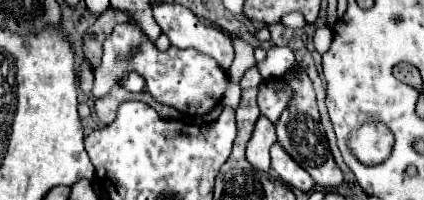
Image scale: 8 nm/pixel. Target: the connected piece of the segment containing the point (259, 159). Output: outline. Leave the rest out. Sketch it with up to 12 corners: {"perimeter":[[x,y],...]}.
{"perimeter":[[264,115],[246,147],[250,165],[270,169],[276,129]]}

